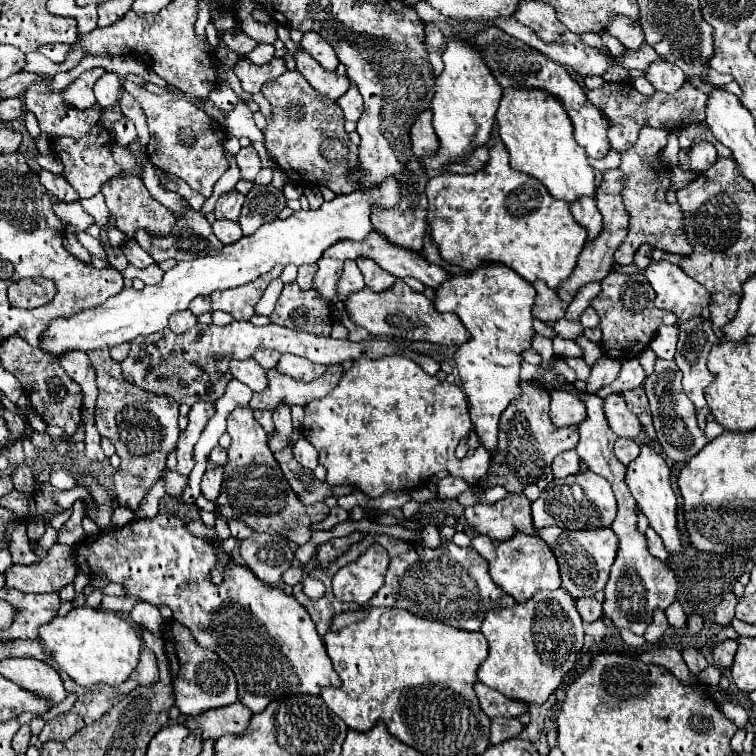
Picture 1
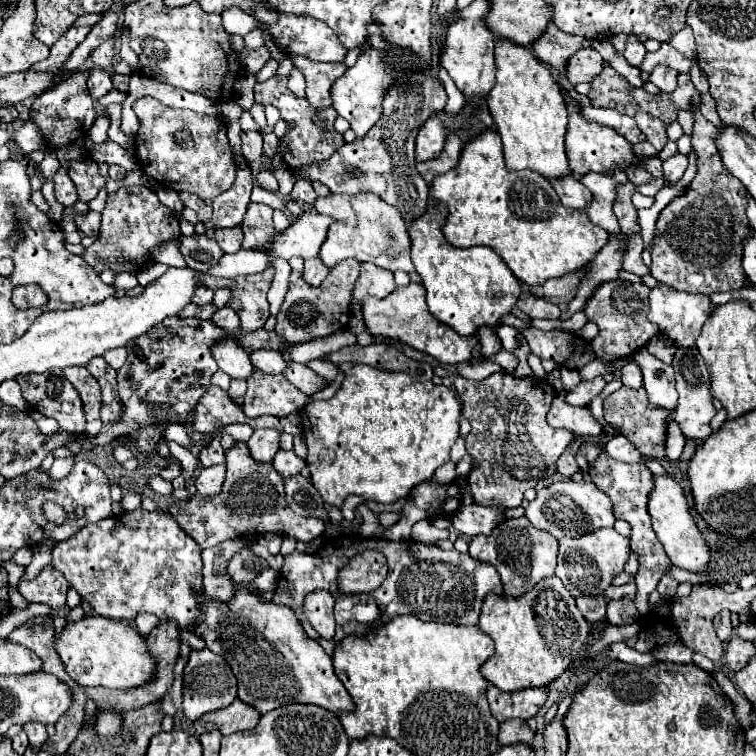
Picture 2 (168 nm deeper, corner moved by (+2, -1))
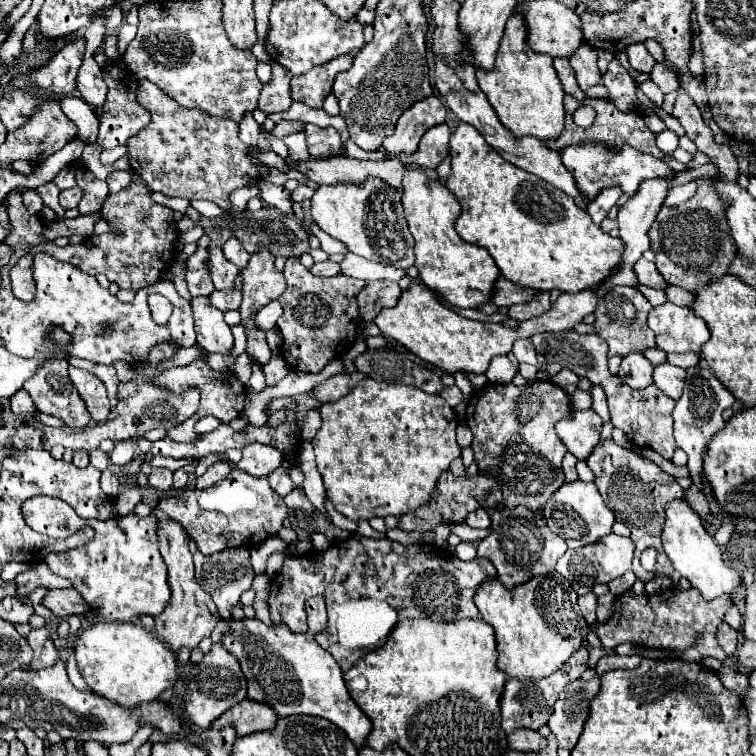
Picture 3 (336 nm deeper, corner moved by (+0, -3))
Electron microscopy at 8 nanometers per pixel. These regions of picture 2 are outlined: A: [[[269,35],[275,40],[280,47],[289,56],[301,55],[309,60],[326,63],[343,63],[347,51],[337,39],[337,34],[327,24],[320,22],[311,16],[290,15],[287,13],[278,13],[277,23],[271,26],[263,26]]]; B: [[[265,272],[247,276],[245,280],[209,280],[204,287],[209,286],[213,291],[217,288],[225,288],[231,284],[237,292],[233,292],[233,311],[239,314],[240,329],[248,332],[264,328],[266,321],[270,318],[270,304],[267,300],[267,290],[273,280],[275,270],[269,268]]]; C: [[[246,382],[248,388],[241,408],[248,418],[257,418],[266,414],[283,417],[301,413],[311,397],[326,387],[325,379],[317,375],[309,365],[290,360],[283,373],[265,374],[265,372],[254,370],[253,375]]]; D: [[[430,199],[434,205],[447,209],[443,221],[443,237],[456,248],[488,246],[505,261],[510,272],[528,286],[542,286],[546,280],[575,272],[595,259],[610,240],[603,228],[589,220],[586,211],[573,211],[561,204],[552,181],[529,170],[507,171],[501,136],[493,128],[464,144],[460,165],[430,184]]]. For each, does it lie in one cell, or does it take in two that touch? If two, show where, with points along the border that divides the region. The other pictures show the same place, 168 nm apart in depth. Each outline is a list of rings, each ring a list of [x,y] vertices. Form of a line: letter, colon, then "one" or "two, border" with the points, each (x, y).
A: one
B: one
C: two, border (282, 375), (301, 391), (311, 396)
D: one

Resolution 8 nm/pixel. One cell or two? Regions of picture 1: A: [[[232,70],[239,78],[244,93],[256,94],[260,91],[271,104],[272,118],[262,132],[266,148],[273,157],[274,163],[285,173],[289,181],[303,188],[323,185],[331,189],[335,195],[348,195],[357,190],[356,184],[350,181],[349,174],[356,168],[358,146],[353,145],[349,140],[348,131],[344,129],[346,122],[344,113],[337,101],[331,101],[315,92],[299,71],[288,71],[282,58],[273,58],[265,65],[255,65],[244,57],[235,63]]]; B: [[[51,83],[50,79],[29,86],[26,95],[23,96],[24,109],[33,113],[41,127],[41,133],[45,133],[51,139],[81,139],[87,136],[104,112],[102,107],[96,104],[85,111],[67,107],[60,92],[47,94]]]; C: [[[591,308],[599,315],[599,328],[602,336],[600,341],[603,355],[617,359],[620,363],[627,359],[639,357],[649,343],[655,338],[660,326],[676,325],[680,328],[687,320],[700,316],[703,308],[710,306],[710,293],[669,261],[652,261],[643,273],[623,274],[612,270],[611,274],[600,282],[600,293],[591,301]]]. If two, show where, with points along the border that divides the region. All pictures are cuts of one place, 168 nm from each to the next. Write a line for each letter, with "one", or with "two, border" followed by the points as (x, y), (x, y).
A: two, border (287, 70), (277, 78), (268, 81), (260, 90)
B: one
C: two, border (643, 273), (655, 294), (653, 303), (660, 309), (671, 311), (676, 316), (676, 324)

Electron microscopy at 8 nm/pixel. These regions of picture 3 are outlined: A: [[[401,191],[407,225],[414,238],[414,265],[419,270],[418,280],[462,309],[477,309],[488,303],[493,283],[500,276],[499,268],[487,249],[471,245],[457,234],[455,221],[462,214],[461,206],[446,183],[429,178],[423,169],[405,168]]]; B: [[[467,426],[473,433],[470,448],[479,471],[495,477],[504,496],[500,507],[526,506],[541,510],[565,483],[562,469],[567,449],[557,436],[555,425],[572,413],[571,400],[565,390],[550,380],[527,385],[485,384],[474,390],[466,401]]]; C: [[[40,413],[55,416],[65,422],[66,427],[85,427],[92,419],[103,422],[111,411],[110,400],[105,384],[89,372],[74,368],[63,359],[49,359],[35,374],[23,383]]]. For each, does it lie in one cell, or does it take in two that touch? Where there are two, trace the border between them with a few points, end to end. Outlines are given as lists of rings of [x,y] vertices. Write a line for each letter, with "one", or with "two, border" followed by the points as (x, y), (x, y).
A: one
B: one
C: two, border (70, 366), (67, 369), (68, 378), (92, 418)

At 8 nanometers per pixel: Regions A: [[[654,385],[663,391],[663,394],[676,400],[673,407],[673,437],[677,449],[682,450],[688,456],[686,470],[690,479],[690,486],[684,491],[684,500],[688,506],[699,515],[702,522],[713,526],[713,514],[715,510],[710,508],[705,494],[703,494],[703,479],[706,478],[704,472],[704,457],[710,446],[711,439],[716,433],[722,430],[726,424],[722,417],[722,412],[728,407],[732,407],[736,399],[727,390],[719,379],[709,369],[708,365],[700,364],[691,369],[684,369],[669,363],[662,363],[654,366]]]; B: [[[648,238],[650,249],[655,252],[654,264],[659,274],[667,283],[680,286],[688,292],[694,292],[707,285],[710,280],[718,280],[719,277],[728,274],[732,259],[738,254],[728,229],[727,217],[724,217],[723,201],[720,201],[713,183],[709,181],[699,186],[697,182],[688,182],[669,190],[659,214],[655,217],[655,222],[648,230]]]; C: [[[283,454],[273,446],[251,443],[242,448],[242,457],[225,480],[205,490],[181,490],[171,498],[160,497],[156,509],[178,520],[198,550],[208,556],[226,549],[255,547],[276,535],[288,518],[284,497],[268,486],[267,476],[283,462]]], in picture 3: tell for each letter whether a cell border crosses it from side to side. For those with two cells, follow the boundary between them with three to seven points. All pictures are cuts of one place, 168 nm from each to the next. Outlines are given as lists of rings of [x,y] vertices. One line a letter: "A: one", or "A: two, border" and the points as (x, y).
A: two, border (687, 370), (682, 391), (676, 401)
B: two, border (698, 186), (691, 197), (677, 205), (670, 206), (664, 203)
C: two, border (233, 466), (251, 475), (265, 477)

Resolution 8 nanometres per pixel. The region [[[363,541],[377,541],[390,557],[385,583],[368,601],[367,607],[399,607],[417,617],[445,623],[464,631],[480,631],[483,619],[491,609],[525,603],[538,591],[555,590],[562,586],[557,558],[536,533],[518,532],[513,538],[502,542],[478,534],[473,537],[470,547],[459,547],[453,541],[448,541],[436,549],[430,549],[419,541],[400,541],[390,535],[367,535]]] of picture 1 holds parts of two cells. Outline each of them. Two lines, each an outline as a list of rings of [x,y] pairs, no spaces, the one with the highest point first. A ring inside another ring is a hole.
[[[518,532],[513,538],[502,542],[478,534],[473,537],[472,547],[477,554],[488,561],[493,582],[511,595],[516,603],[525,603],[538,591],[555,590],[562,586],[557,558],[536,533]]]
[[[367,535],[363,541],[377,541],[390,557],[385,583],[368,601],[367,607],[399,607],[417,617],[477,632],[488,611],[516,603],[511,595],[493,582],[488,561],[472,546],[459,547],[448,541],[430,549],[419,541],[400,541],[390,535]]]

